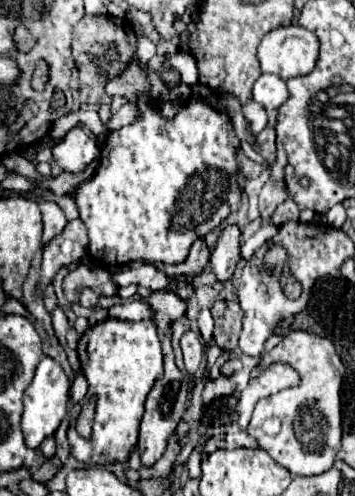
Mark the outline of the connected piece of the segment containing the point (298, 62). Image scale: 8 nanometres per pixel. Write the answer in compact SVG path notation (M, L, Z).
M296 24L280 26L260 40L258 60L262 72L276 74L282 80L306 76L318 60L318 38Z

